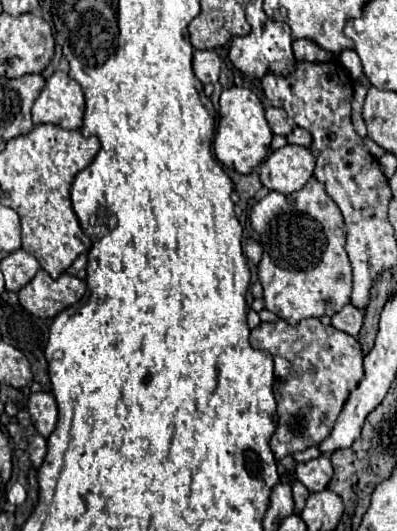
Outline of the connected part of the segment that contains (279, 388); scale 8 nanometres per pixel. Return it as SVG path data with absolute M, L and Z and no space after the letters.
M307 318L295 326L287 324L285 320L261 322L257 328L251 330L249 344L253 348L269 350L275 360L275 400L277 400L279 420L277 420L277 430L269 442L273 456L279 460L287 454L299 452L301 450L299 442L303 442L303 450L305 450L305 442L315 442L315 444L323 442L331 434L335 420L341 414L351 390L363 378L363 352L359 342L353 336L333 326L323 326L317 318Z

